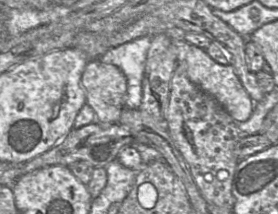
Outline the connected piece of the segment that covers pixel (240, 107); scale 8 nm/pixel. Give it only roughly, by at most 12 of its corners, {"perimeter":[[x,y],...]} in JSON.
{"perimeter":[[171,38],[178,64],[193,84],[212,96],[236,122],[255,103],[231,65]]}

